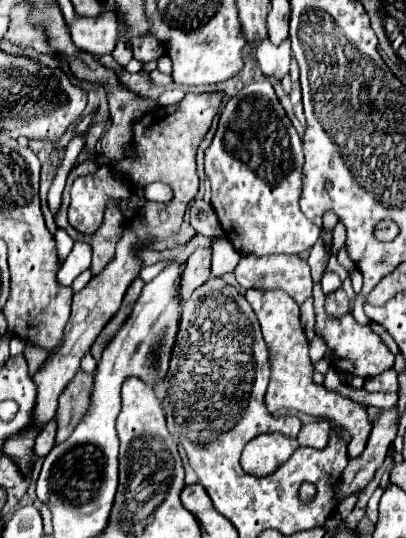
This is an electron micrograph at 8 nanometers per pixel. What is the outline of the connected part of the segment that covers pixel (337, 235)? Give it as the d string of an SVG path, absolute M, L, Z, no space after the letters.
M337 223L332 231L332 253L336 255L337 252L345 245L346 232L342 224Z

